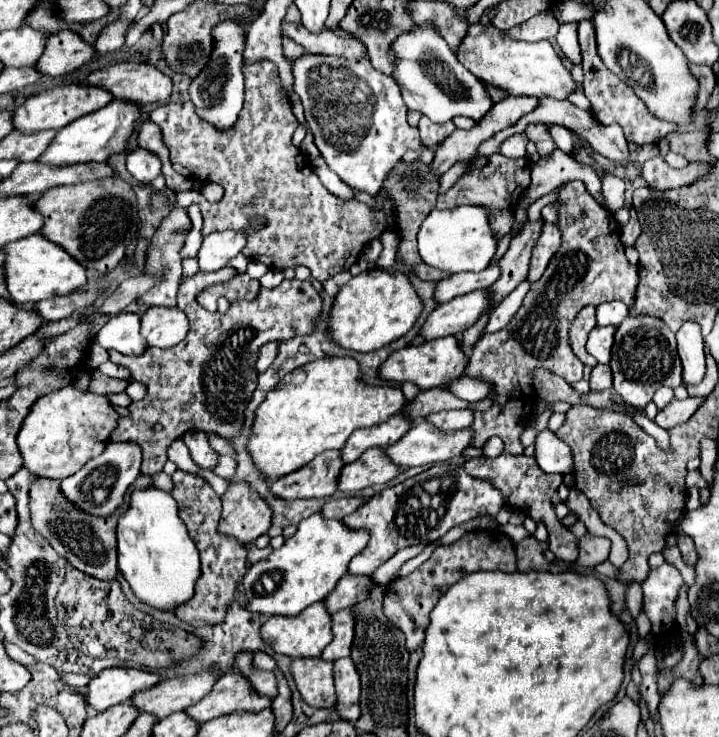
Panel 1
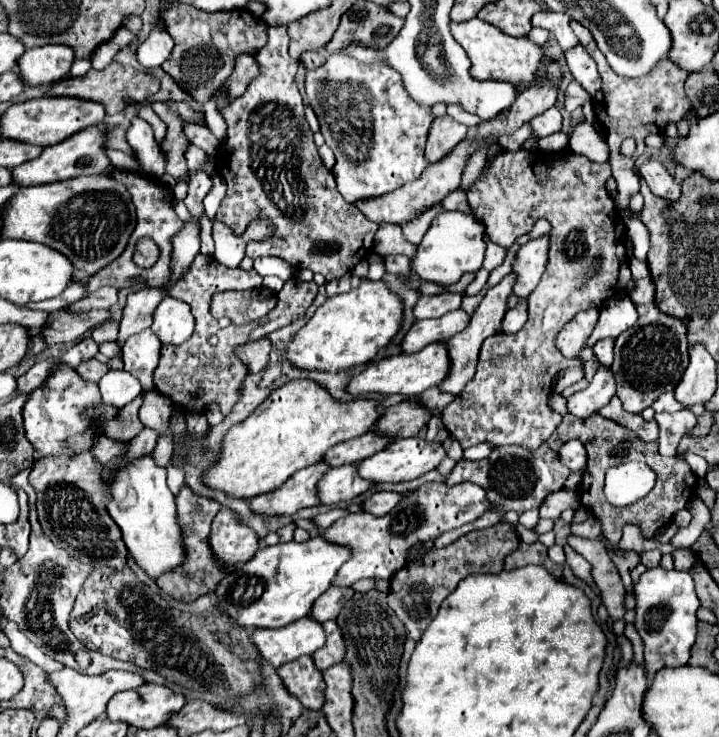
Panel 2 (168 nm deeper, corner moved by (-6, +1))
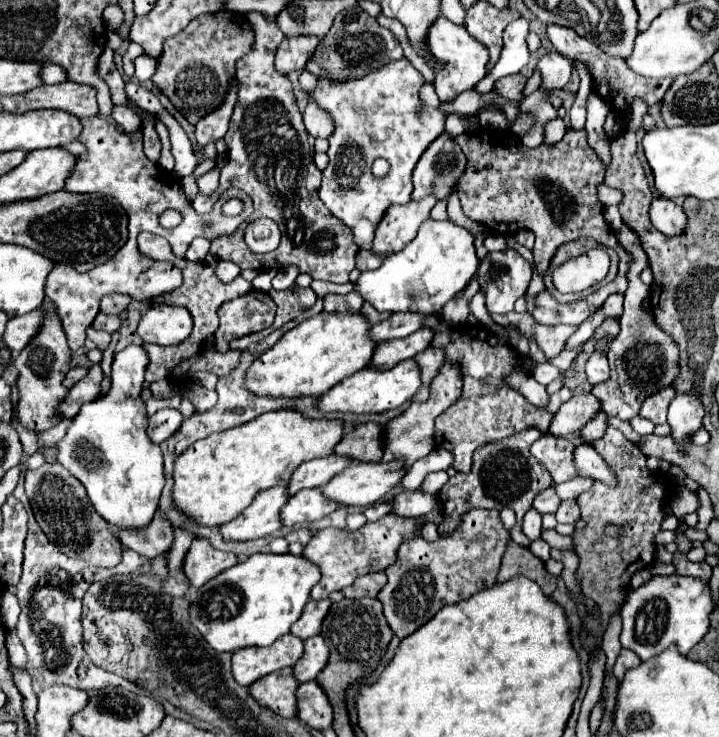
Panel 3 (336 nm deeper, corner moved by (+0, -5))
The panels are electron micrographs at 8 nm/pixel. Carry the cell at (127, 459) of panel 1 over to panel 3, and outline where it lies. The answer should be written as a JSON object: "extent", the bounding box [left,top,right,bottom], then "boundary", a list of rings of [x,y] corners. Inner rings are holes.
{"extent":[148,409,184,445],"boundary":[[[160,409],[148,419],[148,437],[152,439],[152,443],[160,445],[162,441],[166,441],[168,437],[172,437],[178,431],[182,421],[184,421],[184,417],[180,415],[180,411]]]}

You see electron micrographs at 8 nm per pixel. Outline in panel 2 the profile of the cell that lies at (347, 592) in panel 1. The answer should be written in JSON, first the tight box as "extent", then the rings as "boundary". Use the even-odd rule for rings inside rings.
{"extent":[312,587,354,623],"boundary":[[[328,587],[312,605],[312,617],[318,621],[318,623],[324,623],[324,621],[330,621],[330,619],[336,619],[340,609],[346,605],[346,601],[350,601],[350,597],[354,595],[354,591],[350,587]]]}

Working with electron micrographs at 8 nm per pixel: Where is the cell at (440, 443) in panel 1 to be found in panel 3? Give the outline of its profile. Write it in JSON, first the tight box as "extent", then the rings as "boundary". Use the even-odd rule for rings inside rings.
{"extent":[324,459,406,505],"boundary":[[[394,459],[388,463],[360,463],[354,461],[350,467],[346,467],[342,473],[332,477],[326,487],[324,495],[340,505],[370,505],[378,499],[382,499],[386,493],[392,493],[394,489],[400,487],[400,481],[404,479],[406,469],[404,469],[404,459]]]}

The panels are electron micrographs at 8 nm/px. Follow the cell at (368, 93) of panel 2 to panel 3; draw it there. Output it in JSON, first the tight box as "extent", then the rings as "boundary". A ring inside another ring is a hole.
{"extent":[310,59,446,249],"boundary":[[[398,59],[386,63],[380,71],[372,71],[360,79],[332,83],[328,79],[318,79],[316,87],[310,91],[312,101],[320,105],[334,121],[334,133],[328,137],[330,163],[322,171],[322,187],[318,191],[322,203],[330,209],[332,215],[342,219],[354,233],[356,245],[360,249],[370,249],[374,239],[374,229],[382,219],[384,211],[394,203],[406,203],[412,197],[412,171],[422,155],[422,151],[444,131],[446,117],[420,101],[420,89],[426,83],[422,73],[414,69],[408,59]],[[376,159],[386,159],[390,171],[384,177],[372,175],[372,163]]]}

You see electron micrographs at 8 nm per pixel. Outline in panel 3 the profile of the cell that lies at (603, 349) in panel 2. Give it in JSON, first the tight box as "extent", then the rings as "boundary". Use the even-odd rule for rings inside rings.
{"extent":[586,351,610,385],"boundary":[[[594,351],[586,363],[586,375],[588,375],[588,381],[592,385],[596,383],[602,383],[610,377],[610,369],[608,369],[608,359],[604,353],[598,353]]]}

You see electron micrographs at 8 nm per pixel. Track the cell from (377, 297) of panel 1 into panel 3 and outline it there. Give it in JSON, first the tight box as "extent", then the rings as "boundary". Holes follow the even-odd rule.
{"extent":[246,311,376,397],"boundary":[[[320,311],[318,315],[302,321],[298,327],[286,331],[282,339],[262,353],[252,367],[246,373],[246,389],[256,395],[272,395],[272,397],[296,397],[296,395],[314,395],[320,397],[326,391],[330,391],[336,383],[342,379],[358,373],[360,369],[368,367],[368,361],[372,359],[372,351],[376,349],[376,343],[370,337],[370,321],[362,313],[328,313]]]}

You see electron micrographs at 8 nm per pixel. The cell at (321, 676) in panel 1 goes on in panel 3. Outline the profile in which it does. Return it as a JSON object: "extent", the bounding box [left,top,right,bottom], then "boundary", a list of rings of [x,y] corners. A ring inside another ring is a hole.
{"extent":[250,667,298,717],"boundary":[[[292,667],[284,671],[274,671],[272,675],[266,675],[264,679],[258,679],[250,685],[250,695],[264,707],[272,709],[274,713],[282,717],[296,717],[296,691],[298,691],[298,679],[294,677]]]}

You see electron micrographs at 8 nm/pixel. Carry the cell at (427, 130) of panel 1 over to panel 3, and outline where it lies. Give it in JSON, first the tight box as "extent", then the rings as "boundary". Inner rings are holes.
{"extent":[412,131,466,199],"boundary":[[[446,131],[430,143],[430,147],[422,153],[414,173],[414,193],[412,199],[422,199],[424,195],[434,193],[436,199],[446,199],[458,183],[466,167],[466,157],[460,151],[454,137]]]}

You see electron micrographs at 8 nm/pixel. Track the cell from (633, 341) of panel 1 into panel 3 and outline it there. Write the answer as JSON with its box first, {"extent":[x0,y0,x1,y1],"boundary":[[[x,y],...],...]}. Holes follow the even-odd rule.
{"extent":[592,225,680,421],"boundary":[[[622,225],[618,231],[618,241],[624,247],[624,251],[632,255],[632,265],[628,267],[628,289],[624,295],[624,313],[620,317],[622,331],[608,349],[612,375],[608,381],[594,385],[592,395],[596,395],[602,401],[602,409],[608,417],[630,421],[632,417],[638,415],[640,403],[648,395],[652,395],[652,391],[674,385],[674,379],[680,371],[680,355],[678,355],[676,343],[672,343],[672,337],[664,335],[664,331],[656,327],[656,321],[652,319],[652,311],[642,309],[642,299],[648,297],[648,285],[644,285],[638,275],[644,267],[648,267],[648,261],[638,235],[630,231],[626,225]]]}

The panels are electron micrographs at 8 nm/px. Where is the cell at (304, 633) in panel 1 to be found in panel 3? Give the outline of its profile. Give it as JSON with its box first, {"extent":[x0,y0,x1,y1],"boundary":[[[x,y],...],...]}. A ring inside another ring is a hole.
{"extent":[232,633,304,685],"boundary":[[[292,633],[282,635],[272,647],[246,647],[232,655],[232,673],[240,685],[252,685],[268,673],[292,667],[304,653],[304,641]]]}

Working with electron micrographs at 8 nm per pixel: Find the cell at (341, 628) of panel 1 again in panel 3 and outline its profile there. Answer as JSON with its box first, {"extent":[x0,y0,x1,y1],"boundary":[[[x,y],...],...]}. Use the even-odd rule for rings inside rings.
{"extent":[294,635,328,683],"boundary":[[[320,635],[310,637],[304,641],[304,655],[294,665],[294,675],[300,683],[316,679],[316,675],[324,669],[324,663],[328,663],[328,647]]]}

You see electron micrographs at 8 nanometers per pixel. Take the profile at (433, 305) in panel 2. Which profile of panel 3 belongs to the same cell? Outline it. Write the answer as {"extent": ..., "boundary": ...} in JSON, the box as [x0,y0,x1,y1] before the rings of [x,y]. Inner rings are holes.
{"extent":[370,311,430,343],"boundary":[[[414,311],[392,313],[388,319],[384,319],[382,323],[378,323],[370,329],[370,337],[376,343],[386,341],[386,339],[396,339],[396,337],[406,337],[406,335],[422,329],[426,319],[430,319],[430,317],[414,313]]]}

